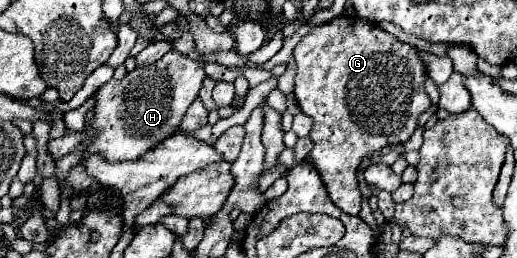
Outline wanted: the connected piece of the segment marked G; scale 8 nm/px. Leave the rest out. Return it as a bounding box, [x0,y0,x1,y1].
[293,16,430,216]

